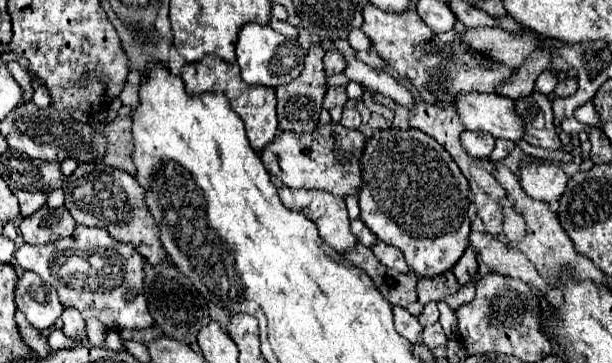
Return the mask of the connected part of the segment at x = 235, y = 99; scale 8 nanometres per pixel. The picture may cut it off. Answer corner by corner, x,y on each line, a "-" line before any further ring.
204,56
200,62
194,64
184,64
182,68
182,80
186,86
188,94
204,94
204,92
222,92
232,110
242,118
246,126
246,134
250,140
250,146
260,152
266,144
270,144
276,138
278,132
278,118
276,111
276,94
272,88
262,88
262,86
252,86
246,84
240,76
238,64
228,64
218,56

